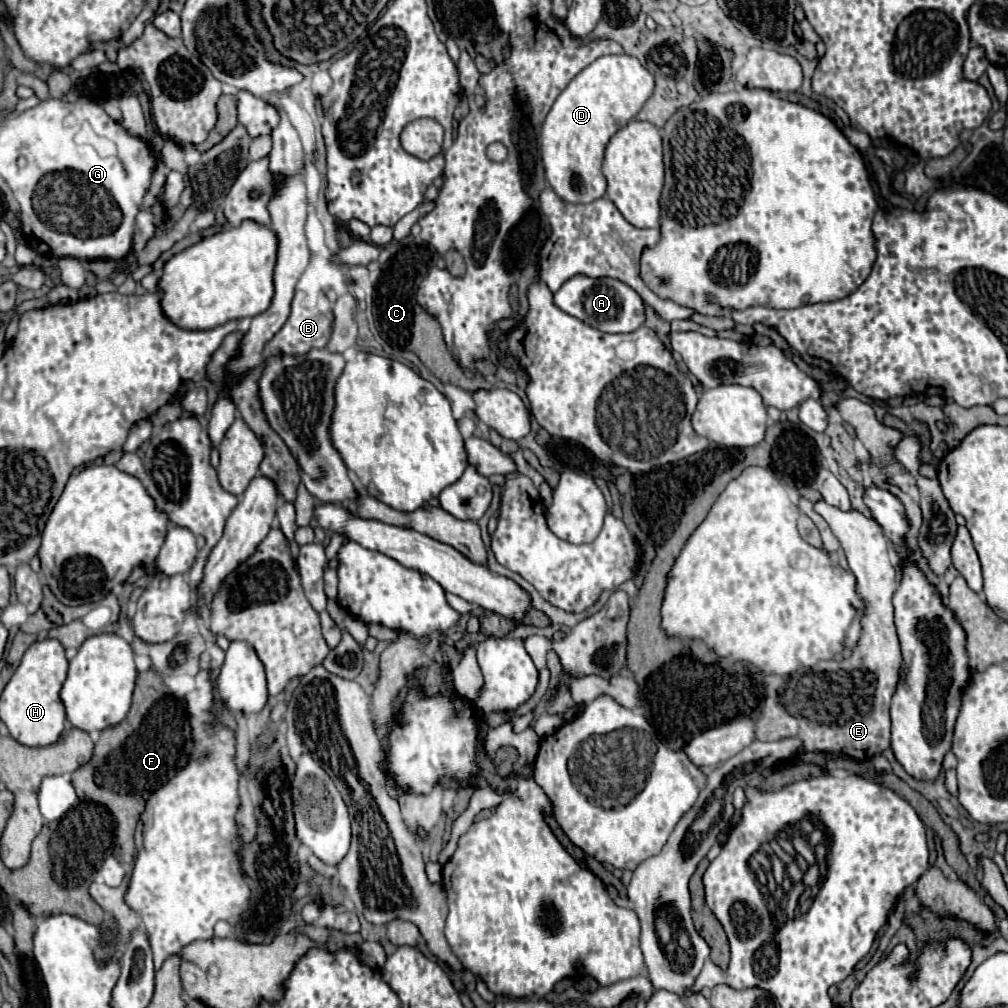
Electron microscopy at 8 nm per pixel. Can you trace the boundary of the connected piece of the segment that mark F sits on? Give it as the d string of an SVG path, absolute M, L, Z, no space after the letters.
M156 669L142 671L136 679L132 707L126 719L116 727L104 729L96 741L92 759L72 773L76 793L106 805L118 821L116 845L122 851L120 859L124 863L132 863L134 859L134 831L146 807L146 799L188 763L192 749L190 733L186 701L170 693L164 677Z

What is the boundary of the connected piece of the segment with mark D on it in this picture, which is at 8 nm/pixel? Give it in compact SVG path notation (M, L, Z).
M606 55L598 57L594 63L590 63L586 69L582 69L570 85L558 95L554 101L544 127L542 127L542 161L546 167L546 179L550 187L568 203L590 203L606 193L606 177L602 173L602 161L604 161L604 151L606 143L616 135L626 123L630 123L644 103L652 97L656 89L654 75L638 63L632 55Z

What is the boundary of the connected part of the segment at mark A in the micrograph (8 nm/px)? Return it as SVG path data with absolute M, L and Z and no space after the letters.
M576 275L560 287L558 295L554 293L554 303L568 315L578 317L586 325L600 329L604 333L632 333L646 321L642 297L626 283L610 277L590 279L584 275Z

